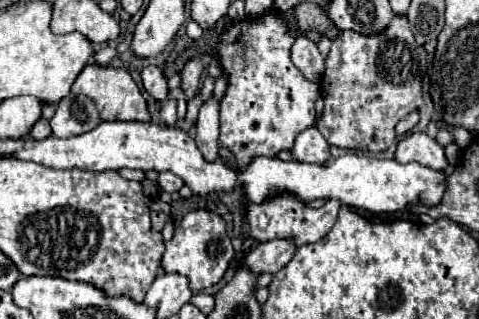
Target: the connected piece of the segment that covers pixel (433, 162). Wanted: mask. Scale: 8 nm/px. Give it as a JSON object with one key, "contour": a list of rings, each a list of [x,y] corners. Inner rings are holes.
{"contour":[[[411,133],[403,141],[399,141],[395,159],[399,163],[417,161],[417,163],[427,165],[431,169],[445,169],[447,167],[443,147],[435,139],[427,137],[425,133]]]}

